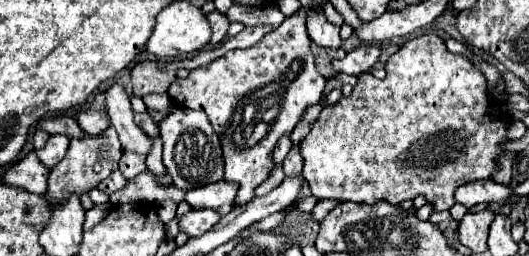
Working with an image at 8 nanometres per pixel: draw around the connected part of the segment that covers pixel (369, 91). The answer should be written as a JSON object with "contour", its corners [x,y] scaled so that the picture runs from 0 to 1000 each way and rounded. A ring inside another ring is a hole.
{"contour":[[[802,133],[771,156],[730,250],[730,305],[711,313],[684,289],[658,383],[635,414],[612,422],[590,484],[586,523],[567,555],[575,617],[575,703],[601,781],[665,781],[711,797],[730,781],[756,797],[802,758],[820,820],[851,820],[858,742],[892,703],[930,695],[938,617],[949,602],[945,555],[957,555],[960,453],[945,453],[945,406],[919,359],[919,313],[877,219],[847,203],[836,148]]]}

